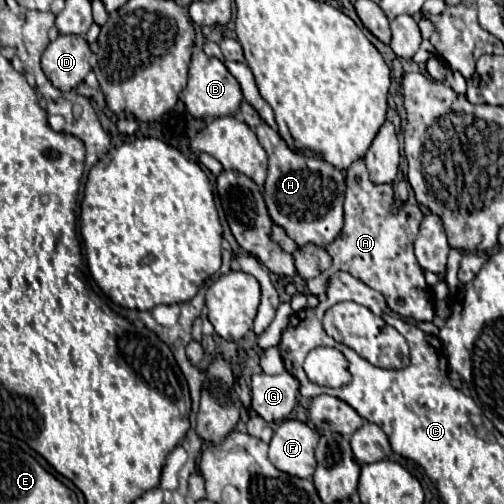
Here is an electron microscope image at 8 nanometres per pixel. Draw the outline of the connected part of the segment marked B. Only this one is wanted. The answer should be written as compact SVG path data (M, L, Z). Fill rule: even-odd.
M200 48L194 50L192 54L192 64L190 64L190 74L188 74L188 84L182 90L182 100L188 108L188 112L194 118L220 118L220 116L234 116L240 110L242 102L242 90L238 80L226 70L226 66L212 56L206 56Z

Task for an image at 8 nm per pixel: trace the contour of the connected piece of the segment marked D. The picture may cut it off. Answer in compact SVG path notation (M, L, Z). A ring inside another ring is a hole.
M58 36L42 54L42 70L58 90L68 92L90 72L88 54L90 48L82 36Z

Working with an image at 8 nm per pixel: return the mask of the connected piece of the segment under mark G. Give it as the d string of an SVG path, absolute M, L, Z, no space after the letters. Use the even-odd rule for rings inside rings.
M282 372L278 376L258 374L252 376L250 388L252 388L252 408L270 426L276 428L290 416L298 394L298 380L292 374L288 372Z

